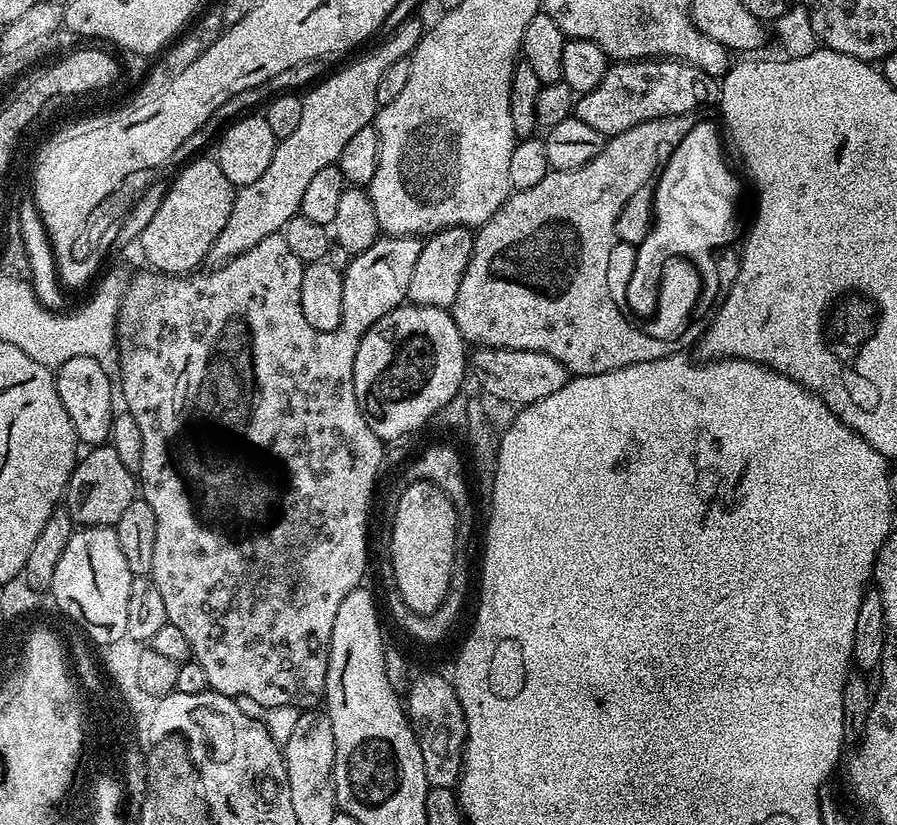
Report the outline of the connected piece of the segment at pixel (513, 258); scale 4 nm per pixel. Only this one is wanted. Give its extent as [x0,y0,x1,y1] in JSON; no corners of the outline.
[450,114,713,377]

